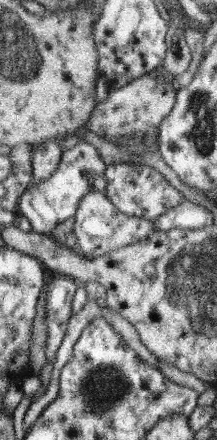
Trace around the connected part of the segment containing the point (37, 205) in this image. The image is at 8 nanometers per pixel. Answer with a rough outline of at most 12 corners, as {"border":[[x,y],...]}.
{"border":[[87,142],[31,182],[18,214],[50,236],[74,218],[105,162]]}

